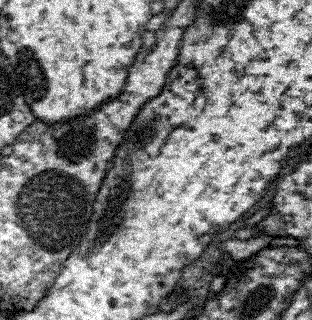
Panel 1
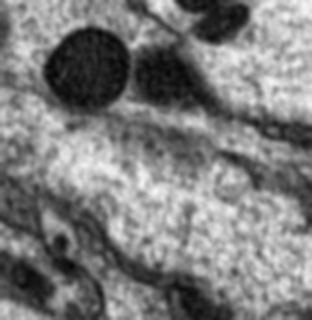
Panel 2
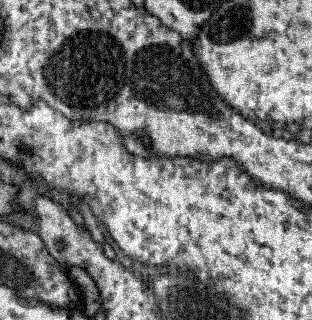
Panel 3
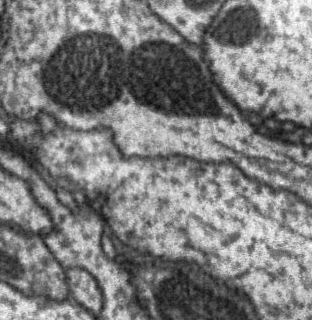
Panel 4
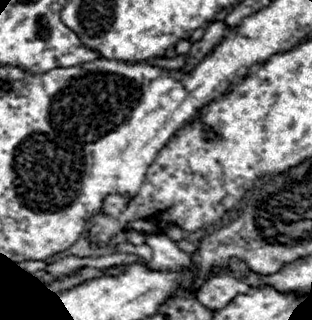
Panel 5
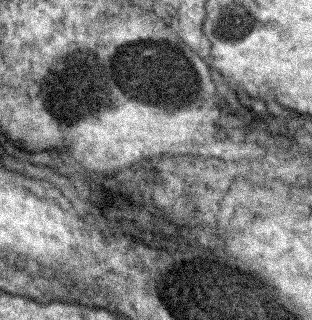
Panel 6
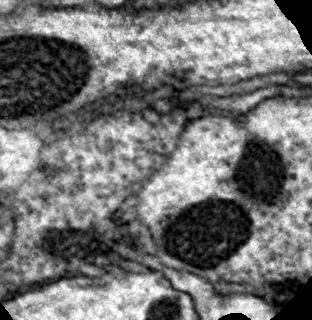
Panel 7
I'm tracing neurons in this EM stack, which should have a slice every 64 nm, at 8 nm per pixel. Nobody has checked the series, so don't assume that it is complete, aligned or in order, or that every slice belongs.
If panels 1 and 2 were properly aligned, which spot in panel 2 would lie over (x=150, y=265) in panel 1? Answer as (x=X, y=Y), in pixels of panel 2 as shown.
(x=51, y=172)

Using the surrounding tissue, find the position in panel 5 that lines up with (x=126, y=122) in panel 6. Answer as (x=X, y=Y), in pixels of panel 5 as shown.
(x=108, y=159)

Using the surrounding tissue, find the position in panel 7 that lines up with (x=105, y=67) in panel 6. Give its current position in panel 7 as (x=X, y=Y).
(x=250, y=210)

